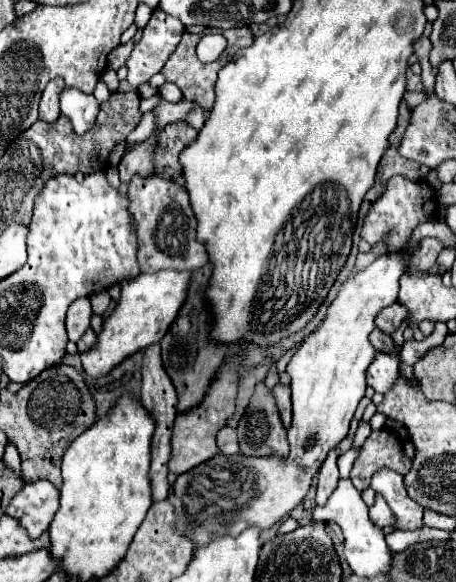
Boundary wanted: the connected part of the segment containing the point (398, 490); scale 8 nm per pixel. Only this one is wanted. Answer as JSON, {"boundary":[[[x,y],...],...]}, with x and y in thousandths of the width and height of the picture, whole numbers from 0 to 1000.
{"boundary":[[[836,806],[818,816],[814,840],[836,847],[871,888],[871,905],[879,912],[906,912],[928,905],[928,871],[914,868],[884,837],[884,820],[857,806]]]}

